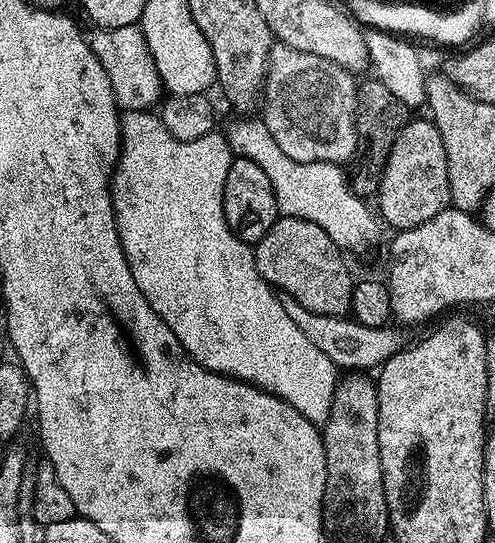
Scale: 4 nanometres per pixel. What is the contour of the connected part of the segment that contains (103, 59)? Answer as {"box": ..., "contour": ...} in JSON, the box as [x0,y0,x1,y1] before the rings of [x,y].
{"box":[88,26,163,112],"contour":[[[140,26],[106,27],[94,32],[94,35],[88,36],[88,41],[103,69],[107,69],[107,77],[111,77],[111,89],[117,99],[118,108],[122,112],[148,112],[156,108],[163,95],[163,84]]]}

